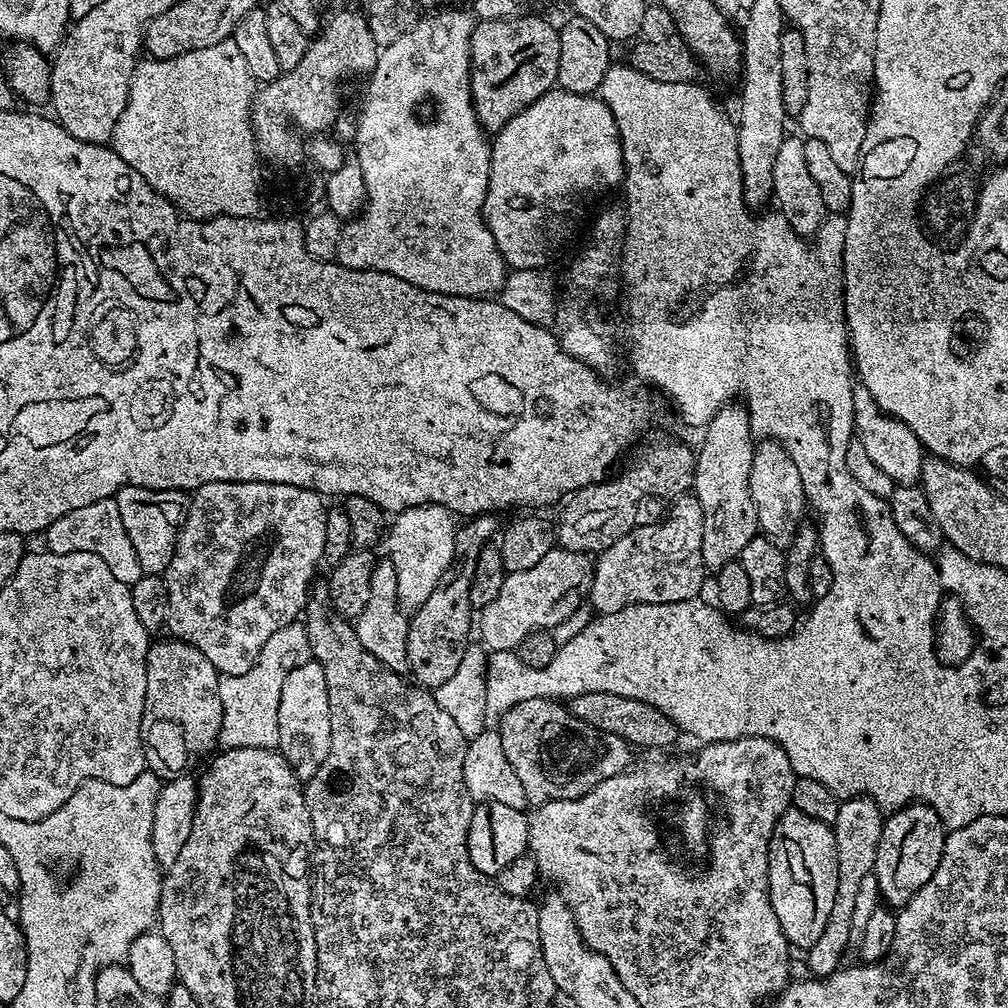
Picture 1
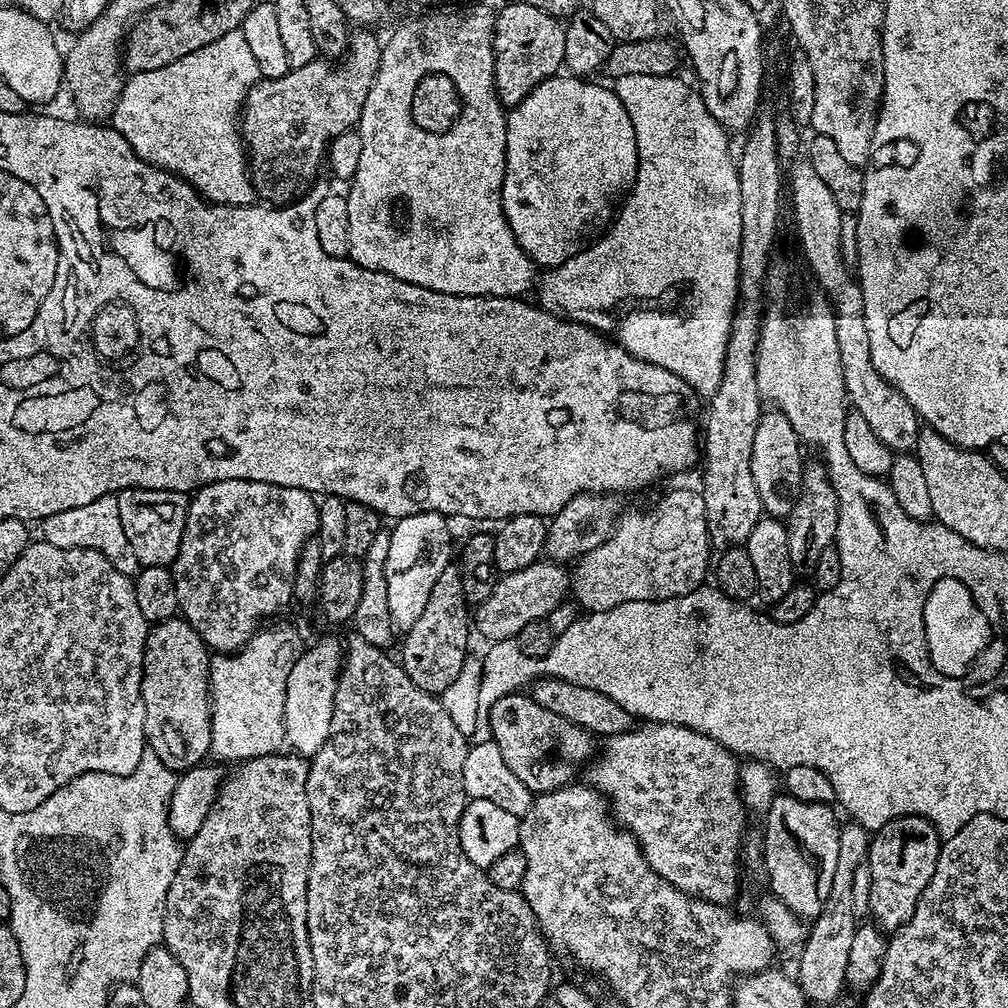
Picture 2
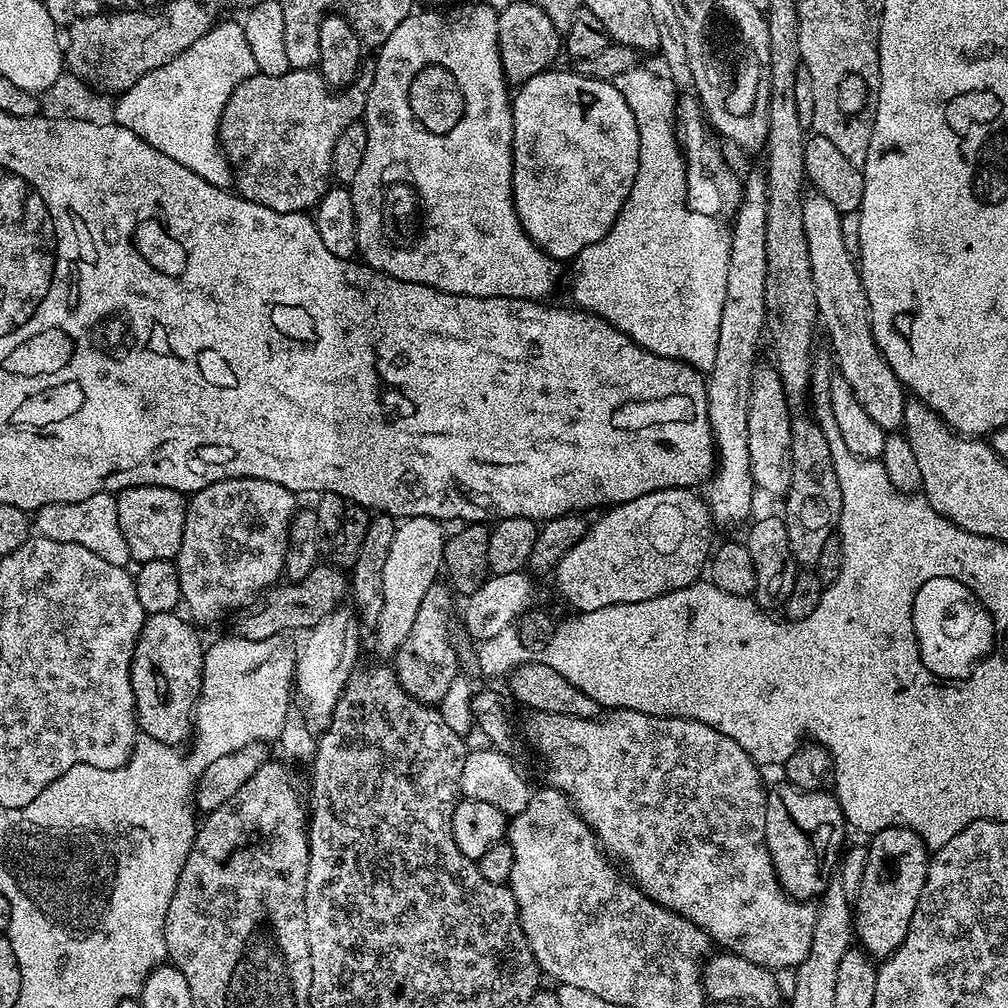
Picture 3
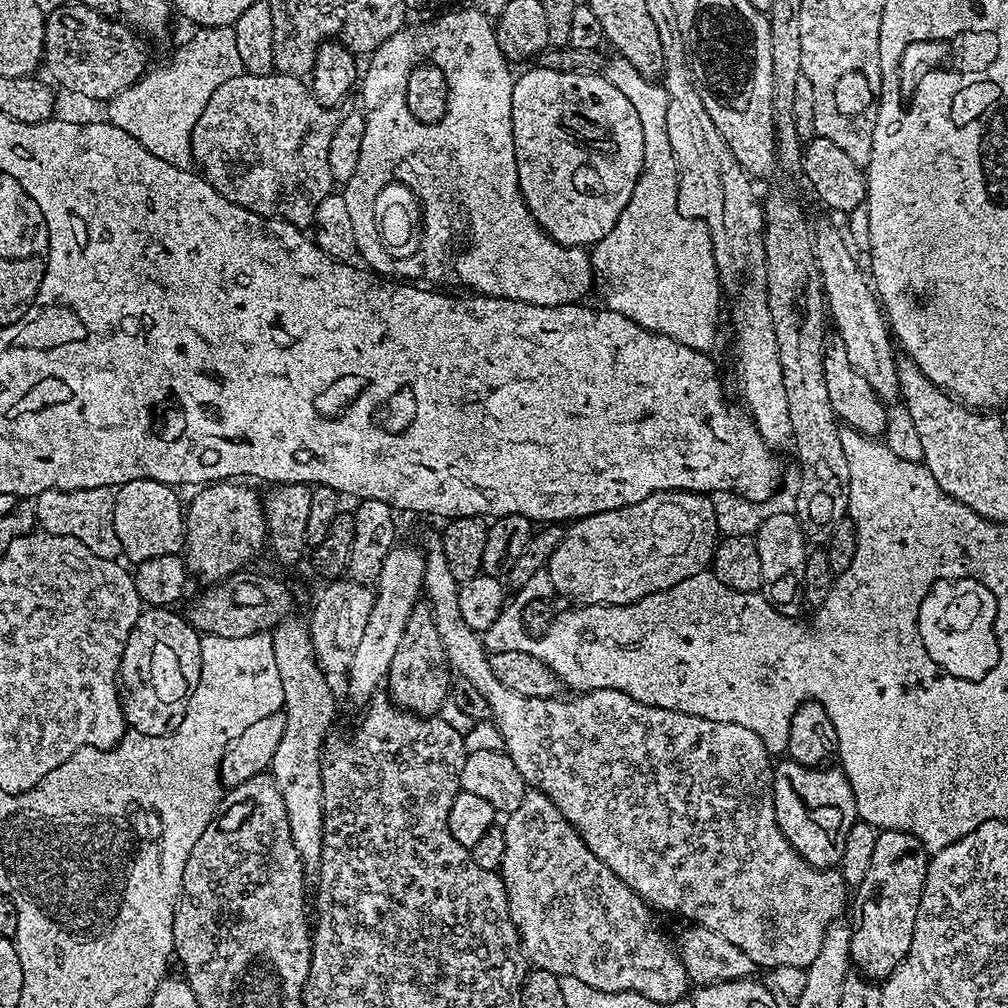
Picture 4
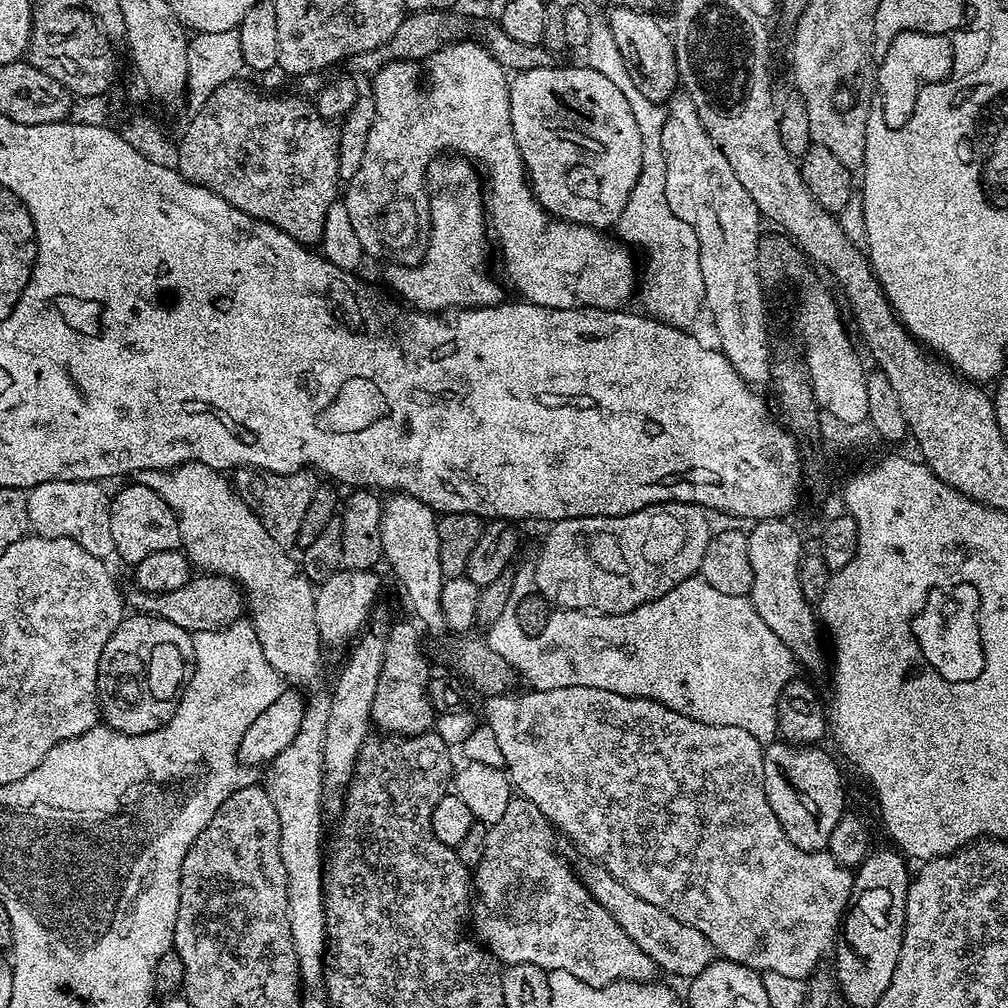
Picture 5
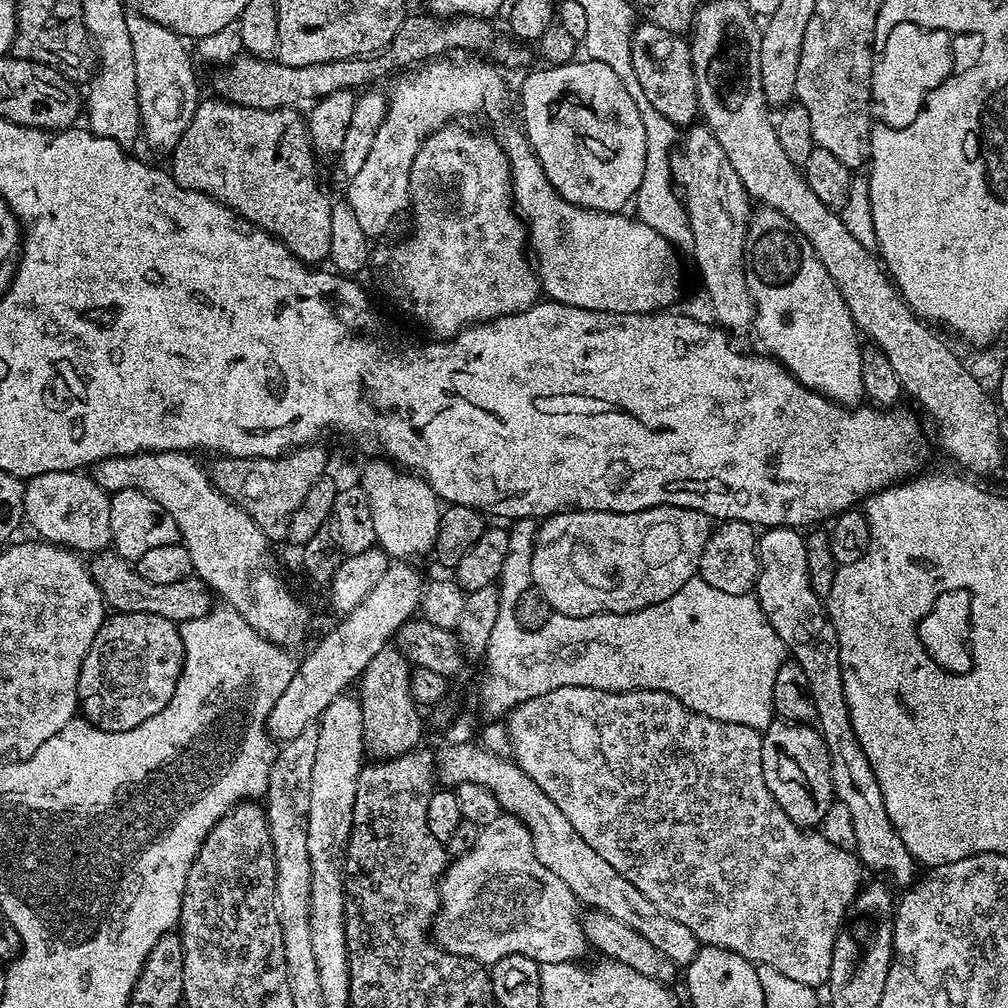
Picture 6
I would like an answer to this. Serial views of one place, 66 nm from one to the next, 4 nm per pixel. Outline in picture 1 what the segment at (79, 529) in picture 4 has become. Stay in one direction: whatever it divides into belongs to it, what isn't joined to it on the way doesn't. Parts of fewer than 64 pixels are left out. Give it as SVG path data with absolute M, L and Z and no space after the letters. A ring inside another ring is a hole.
M112 498L90 502L90 506L78 506L78 510L70 510L70 514L62 514L43 533L47 551L54 554L70 554L68 548L77 548L79 552L85 552L88 548L96 548L94 554L102 558L114 570L114 578L126 585L134 585L140 581L141 570L138 562L138 554L134 554L134 548L126 530L122 526L122 518L118 514L118 508L112 508ZM88 512L104 512L104 516L88 516ZM112 512L112 516L108 516ZM84 516L88 516L88 532L84 532L84 540L80 540L80 532L72 536L72 528L80 528L84 524Z

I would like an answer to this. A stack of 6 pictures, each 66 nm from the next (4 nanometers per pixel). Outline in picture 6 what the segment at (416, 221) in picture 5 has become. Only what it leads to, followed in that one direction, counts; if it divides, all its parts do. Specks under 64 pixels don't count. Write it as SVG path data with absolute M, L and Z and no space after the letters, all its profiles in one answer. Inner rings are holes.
M433 59L415 70L405 71L401 75L405 76L390 91L388 113L382 126L378 126L370 155L362 170L347 181L346 203L354 210L366 233L382 231L399 218L403 208L405 211L409 207L408 172L426 137L460 118L456 116L472 116L475 112L496 116L504 108L504 80L491 63L450 59ZM521 131L509 134L506 151L512 173L512 198L526 225L536 275L547 299L555 300L557 304L578 306L582 310L614 314L659 312L675 305L672 303L680 296L680 260L676 257L677 249L665 236L643 224L635 215L624 216L628 214L623 211L596 212L592 208L579 208L552 191L552 183L546 178L539 158L532 153L528 137Z

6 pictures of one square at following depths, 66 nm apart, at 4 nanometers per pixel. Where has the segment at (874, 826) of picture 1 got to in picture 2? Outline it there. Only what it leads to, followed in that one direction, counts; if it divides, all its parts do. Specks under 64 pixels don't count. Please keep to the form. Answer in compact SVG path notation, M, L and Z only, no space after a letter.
M848 822L848 825L845 823L841 827L838 838L838 866L834 869L834 879L830 881L830 898L826 898L826 906L822 906L815 920L811 921L798 952L801 964L798 983L809 1005L832 1004L840 991L845 991L846 957L850 954L854 930L858 927L858 913L853 897L854 872L867 861L869 843L870 833L861 824Z

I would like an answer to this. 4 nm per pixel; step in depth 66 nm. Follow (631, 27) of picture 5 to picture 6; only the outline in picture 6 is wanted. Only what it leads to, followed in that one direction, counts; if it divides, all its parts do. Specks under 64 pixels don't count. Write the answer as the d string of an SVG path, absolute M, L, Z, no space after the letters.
M647 22L637 23L632 30L632 61L635 83L640 83L637 84L639 91L646 94L650 106L654 106L658 114L677 126L691 125L695 121L692 119L697 119L700 102L692 69L692 50L683 35Z

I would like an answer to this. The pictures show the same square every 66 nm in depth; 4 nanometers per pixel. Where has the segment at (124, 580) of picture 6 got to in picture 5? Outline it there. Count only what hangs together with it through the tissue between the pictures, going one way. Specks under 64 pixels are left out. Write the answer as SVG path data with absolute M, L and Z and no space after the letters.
M215 574L196 575L178 586L178 590L169 592L147 592L139 586L132 586L126 592L127 607L146 616L157 616L166 622L174 622L174 626L182 626L182 630L193 634L228 628L243 617L240 615L245 615L246 596L236 581Z

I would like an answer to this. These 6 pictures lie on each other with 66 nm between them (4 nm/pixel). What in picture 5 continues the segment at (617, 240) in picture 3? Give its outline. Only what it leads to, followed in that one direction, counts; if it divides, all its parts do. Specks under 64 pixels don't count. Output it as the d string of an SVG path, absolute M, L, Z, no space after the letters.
M603 15L592 16L586 53L587 67L598 70L598 74L606 74L606 78L610 78L610 82L614 82L618 90L622 90L626 102L630 102L634 122L638 122L638 134L642 134L642 166L638 182L634 182L634 190L630 190L626 206L614 228L615 231L620 231L619 239L625 245L633 249L641 248L648 255L648 269L645 272L643 269L642 272L643 311L663 324L691 329L691 324L699 318L700 312L702 316L702 309L705 307L702 262L698 234L694 234L692 227L674 214L666 194L666 158L662 154L665 109L650 102L650 98L646 98L642 90L638 90L635 75L626 66L622 50L618 50L618 42L614 42L614 34Z

